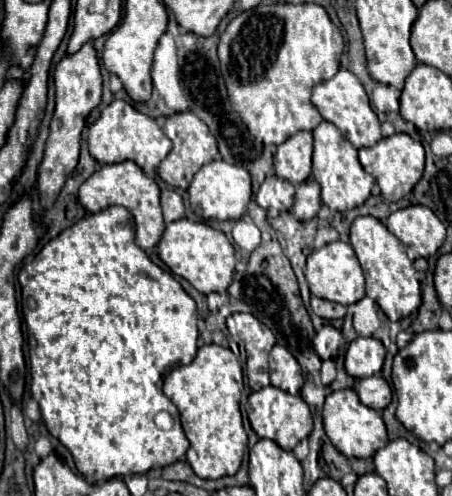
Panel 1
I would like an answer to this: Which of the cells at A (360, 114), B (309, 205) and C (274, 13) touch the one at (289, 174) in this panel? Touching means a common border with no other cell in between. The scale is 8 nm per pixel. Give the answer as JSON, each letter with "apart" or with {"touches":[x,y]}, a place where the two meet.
{"A":"apart","B":{"touches":[304,180]},"C":{"touches":[292,135]}}

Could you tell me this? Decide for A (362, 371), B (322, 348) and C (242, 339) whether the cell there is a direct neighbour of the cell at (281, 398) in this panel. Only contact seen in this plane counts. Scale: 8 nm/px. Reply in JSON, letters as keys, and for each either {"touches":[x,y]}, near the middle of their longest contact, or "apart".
{"A":"apart","B":"apart","C":{"touches":[260,388]}}

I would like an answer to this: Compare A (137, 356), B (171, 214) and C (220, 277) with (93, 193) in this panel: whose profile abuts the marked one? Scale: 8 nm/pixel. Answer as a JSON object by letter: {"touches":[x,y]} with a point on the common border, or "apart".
{"A":{"touches":[133,220]},"B":{"touches":[161,207]},"C":{"touches":[160,236]}}

